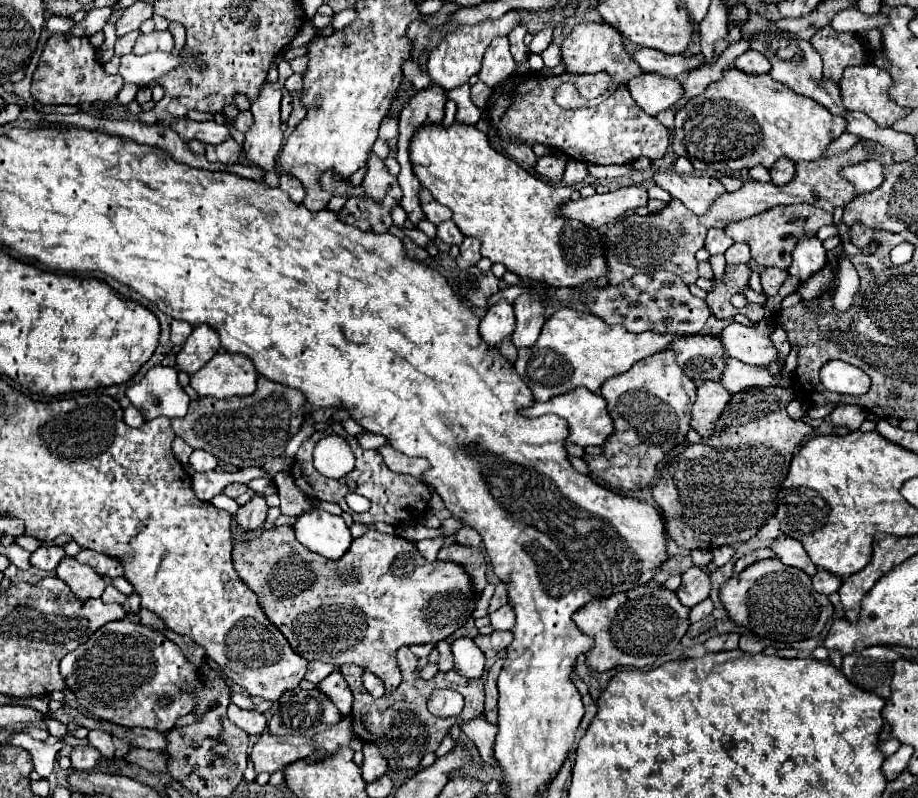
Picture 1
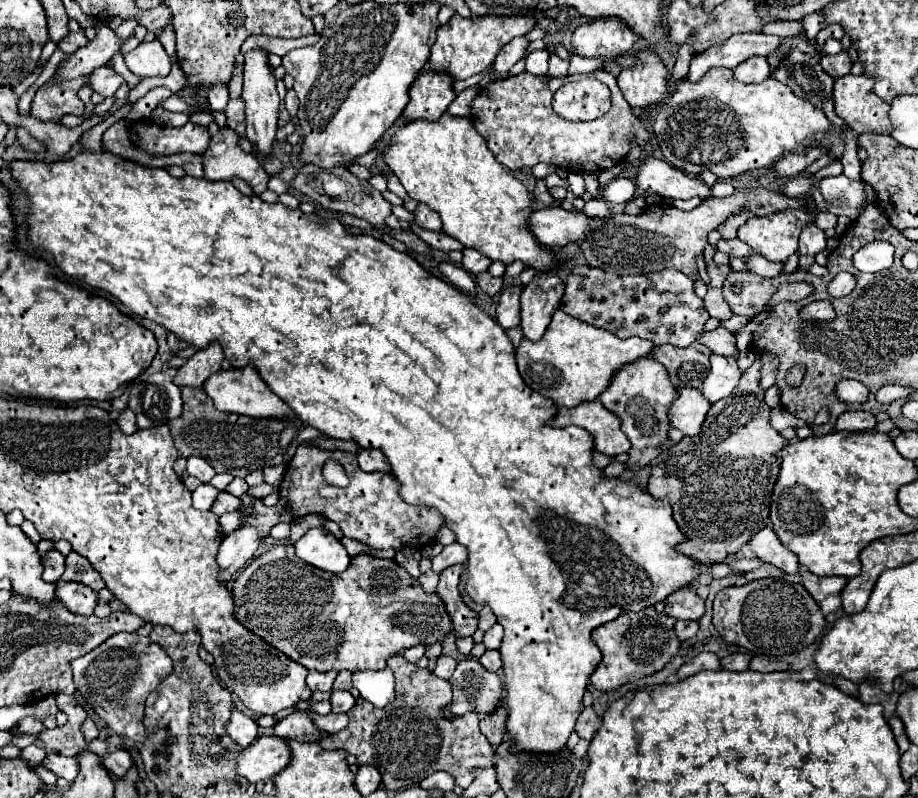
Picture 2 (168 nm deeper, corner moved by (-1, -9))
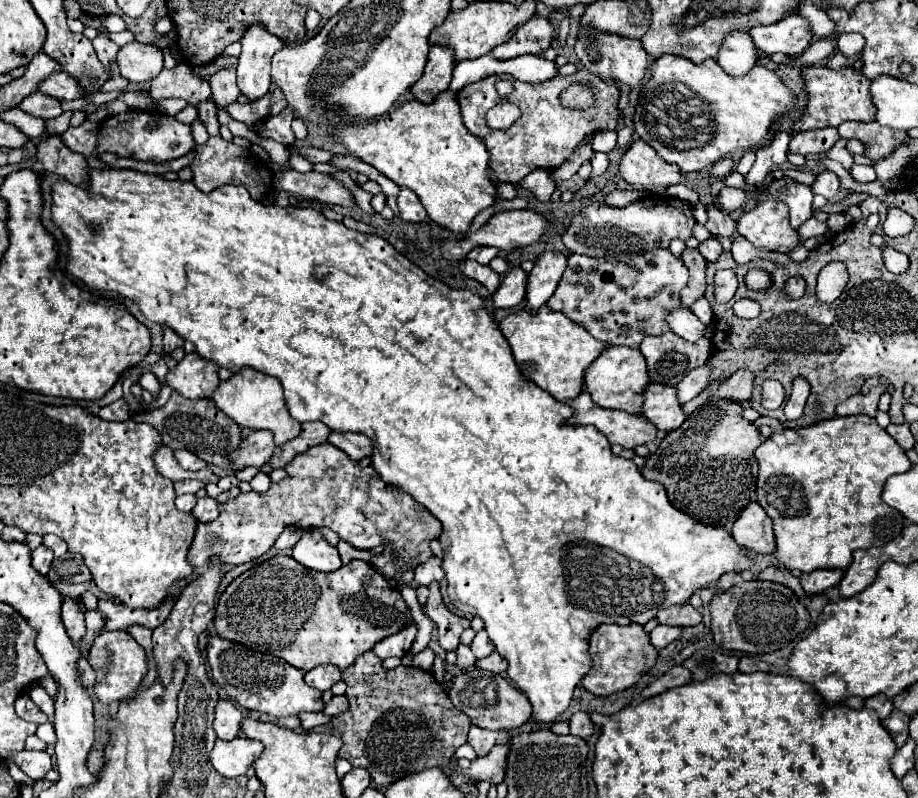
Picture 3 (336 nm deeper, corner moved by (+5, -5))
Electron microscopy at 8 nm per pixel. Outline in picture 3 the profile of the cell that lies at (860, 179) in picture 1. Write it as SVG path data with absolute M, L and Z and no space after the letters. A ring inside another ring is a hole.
M820 172L810 188L814 194L820 194L826 200L832 200L834 196L840 194L840 178L834 172Z

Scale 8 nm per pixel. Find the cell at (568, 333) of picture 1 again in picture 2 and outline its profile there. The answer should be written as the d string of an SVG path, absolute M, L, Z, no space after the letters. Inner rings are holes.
M556 310L550 326L538 342L522 338L520 346L516 348L516 360L520 376L532 390L540 392L546 398L552 398L558 408L572 408L580 402L596 400L610 384L610 378L616 368L648 356L652 348L654 344L650 340L620 340L604 328L584 324L568 316L566 312Z

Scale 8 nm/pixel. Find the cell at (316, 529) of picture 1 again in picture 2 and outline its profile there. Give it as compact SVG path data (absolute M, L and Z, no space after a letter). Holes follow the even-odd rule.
M322 526L308 530L296 544L296 556L308 562L314 568L326 570L326 572L344 572L350 564L350 556L346 548L336 540L330 532L326 532Z

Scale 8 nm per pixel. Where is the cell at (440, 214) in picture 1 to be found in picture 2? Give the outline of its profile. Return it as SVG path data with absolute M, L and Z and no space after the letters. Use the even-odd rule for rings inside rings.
M418 204L418 206L416 206L416 210L414 210L414 222L416 222L418 226L426 228L426 230L434 230L434 232L442 230L442 220L440 220L440 216L438 216L434 210L430 210L426 204Z

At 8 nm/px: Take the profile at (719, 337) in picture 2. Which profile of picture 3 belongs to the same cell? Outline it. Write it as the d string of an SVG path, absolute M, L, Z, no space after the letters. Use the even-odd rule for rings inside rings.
M678 308L678 310L670 312L668 324L674 334L678 334L680 338L684 338L688 342L698 342L706 330L706 324L702 324L688 308Z

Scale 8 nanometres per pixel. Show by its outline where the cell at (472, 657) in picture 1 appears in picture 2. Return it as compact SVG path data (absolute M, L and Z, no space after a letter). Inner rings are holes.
M476 658L460 660L450 684L454 698L446 708L448 716L462 716L466 712L488 716L496 712L498 704L504 700L504 684L500 676L484 670Z

